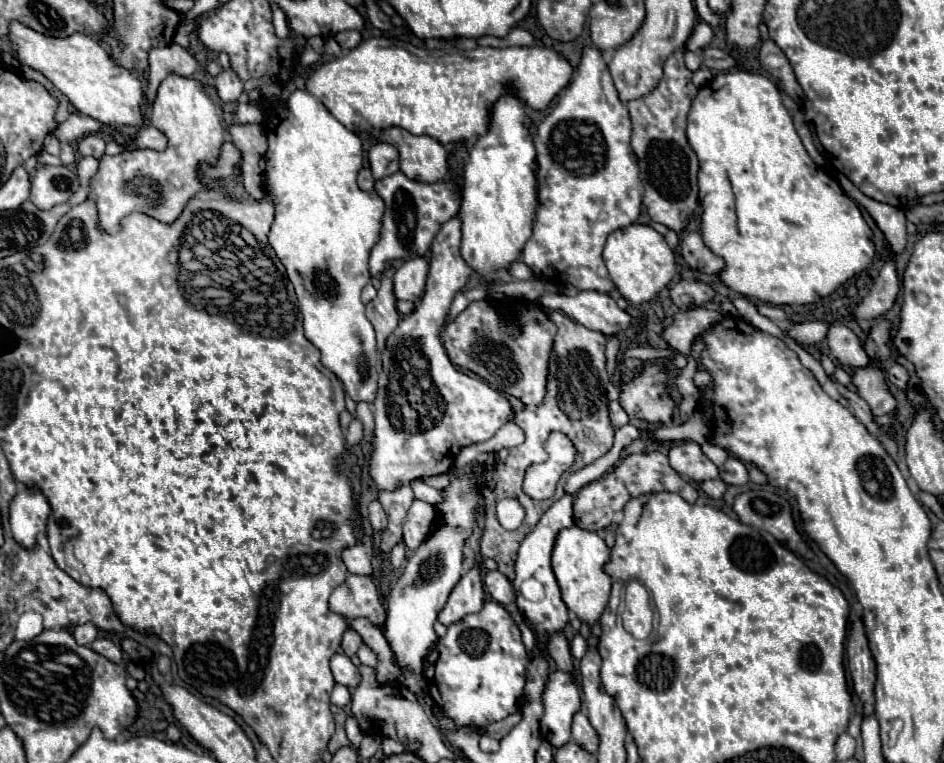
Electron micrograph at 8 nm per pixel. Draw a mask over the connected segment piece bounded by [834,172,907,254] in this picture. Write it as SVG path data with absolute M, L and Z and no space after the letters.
M835 172L835 179L840 184L845 193L852 199L856 200L869 212L869 216L875 220L879 230L885 234L885 240L891 246L893 254L901 254L907 242L907 232L905 232L905 214L903 210L877 202L869 196L865 196L844 174Z

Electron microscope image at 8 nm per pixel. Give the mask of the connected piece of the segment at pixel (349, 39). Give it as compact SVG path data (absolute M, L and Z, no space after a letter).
M345 30L345 32L337 32L335 40L343 48L343 52L347 52L349 48L355 48L361 42L361 34L357 30Z

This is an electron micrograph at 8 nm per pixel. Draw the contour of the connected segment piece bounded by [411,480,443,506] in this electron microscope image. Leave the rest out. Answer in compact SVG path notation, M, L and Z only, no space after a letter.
M421 480L413 482L413 484L411 484L411 488L413 488L413 492L415 492L415 498L419 498L419 500L423 500L423 502L427 502L427 504L437 506L437 504L441 504L441 502L443 502L441 492L437 492L435 488L431 488L431 486L423 484Z

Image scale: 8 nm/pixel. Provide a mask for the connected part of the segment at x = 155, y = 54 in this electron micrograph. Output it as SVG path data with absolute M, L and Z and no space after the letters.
M169 44L169 46L161 46L161 48L153 48L149 52L149 84L147 84L147 102L153 102L157 86L161 84L161 80L175 72L181 76L193 76L195 72L205 70L211 76L217 76L217 72L221 70L219 64L215 60L207 62L207 66L203 68L199 64L199 60L183 46L179 44Z

